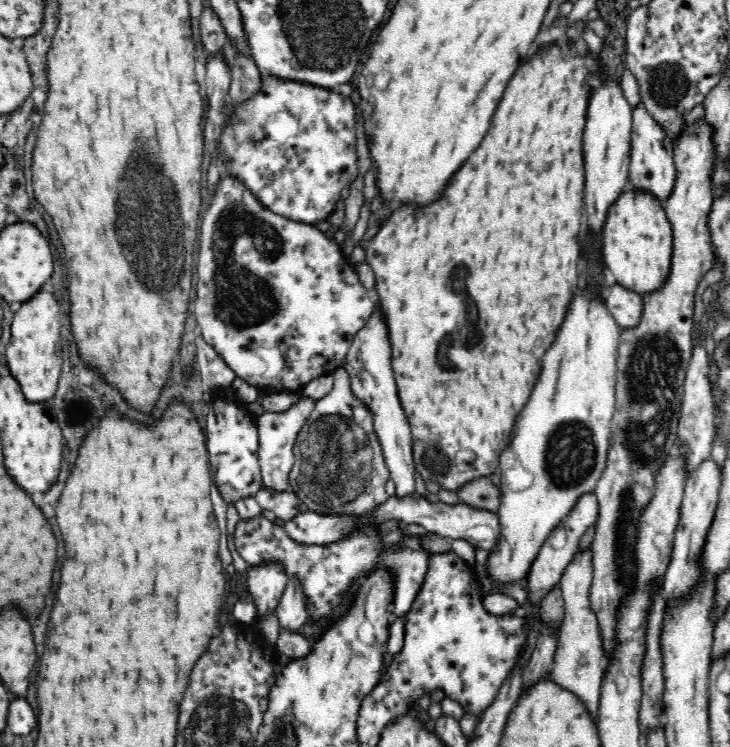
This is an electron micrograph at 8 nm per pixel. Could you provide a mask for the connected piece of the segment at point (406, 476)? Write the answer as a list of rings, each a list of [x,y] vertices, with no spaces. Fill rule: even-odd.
[[[380,307],[375,308],[364,328],[354,334],[341,366],[350,375],[350,386],[354,391],[354,397],[362,400],[364,405],[370,407],[370,411],[372,411],[374,433],[378,437],[390,479],[395,483],[394,495],[402,498],[416,492],[412,431],[410,421],[400,403],[396,377],[394,377],[392,368],[392,345],[390,345],[390,337],[388,337],[388,325],[386,325],[386,319],[384,319],[384,313],[380,311]]]

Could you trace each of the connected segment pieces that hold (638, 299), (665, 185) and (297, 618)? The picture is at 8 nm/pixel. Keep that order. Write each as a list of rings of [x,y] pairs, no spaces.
[[[615,283],[608,290],[604,303],[620,328],[638,326],[642,316],[642,295]]]
[[[639,103],[632,112],[633,130],[630,136],[630,165],[629,186],[633,190],[644,190],[653,194],[664,207],[666,198],[672,194],[677,176],[675,161],[673,160],[673,141],[666,135],[666,131],[654,121],[654,116],[646,111],[646,107]]]
[[[290,575],[284,595],[275,612],[280,628],[290,631],[297,632],[300,626],[304,626],[308,620],[306,596],[301,581],[294,575]]]

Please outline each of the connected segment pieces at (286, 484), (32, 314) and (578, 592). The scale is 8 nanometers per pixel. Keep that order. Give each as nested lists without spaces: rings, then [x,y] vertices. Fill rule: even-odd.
[[[300,395],[297,402],[282,412],[264,412],[257,418],[257,427],[259,434],[258,462],[262,473],[262,484],[266,487],[282,492],[290,490],[289,472],[294,466],[293,448],[304,422],[312,410],[314,410],[315,401]]]
[[[40,290],[34,298],[30,298],[30,302],[24,302],[18,312],[14,312],[12,340],[6,348],[6,364],[10,368],[10,374],[18,380],[18,384],[20,384],[28,402],[46,402],[48,398],[55,395],[57,390],[63,364],[60,341],[60,320],[62,320],[62,316],[60,314],[62,314],[60,304],[56,302],[56,298],[50,292],[44,292],[44,290]]]
[[[589,547],[576,553],[562,574],[558,586],[561,588],[565,601],[565,616],[559,628],[559,642],[555,651],[554,664],[546,676],[560,687],[576,694],[588,708],[593,720],[598,722],[599,692],[601,691],[606,661],[597,617],[590,605],[592,570],[594,570],[594,565],[592,564],[592,551]]]

